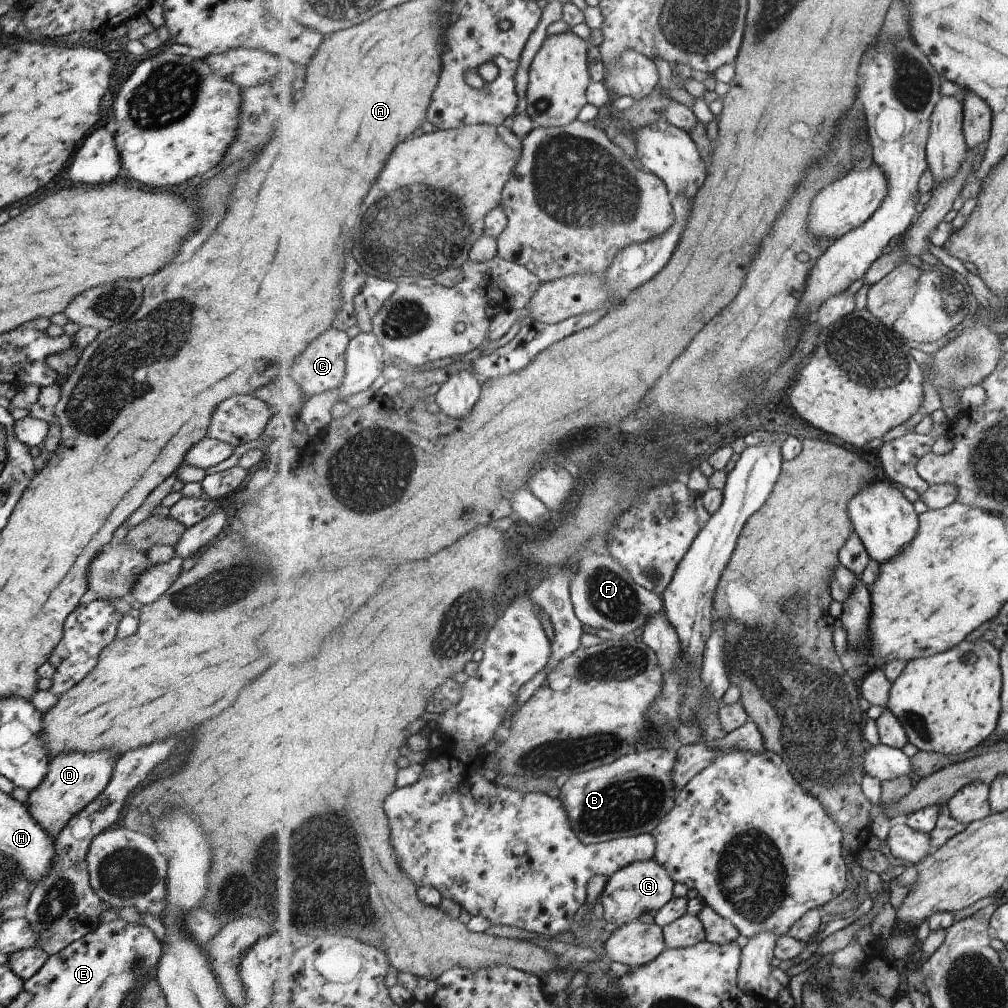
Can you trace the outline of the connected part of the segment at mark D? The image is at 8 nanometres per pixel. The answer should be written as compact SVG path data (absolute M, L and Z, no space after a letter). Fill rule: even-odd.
M61 752L49 762L49 772L41 780L39 786L35 786L27 794L27 802L24 802L27 812L43 832L49 834L49 838L56 839L61 828L67 824L71 816L80 812L91 800L101 794L101 790L107 786L115 766L115 754L109 752Z

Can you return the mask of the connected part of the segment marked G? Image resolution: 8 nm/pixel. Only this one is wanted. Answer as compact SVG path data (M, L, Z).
M657 860L633 862L630 866L619 870L613 877L608 878L604 891L599 896L601 910L608 922L623 927L631 922L636 922L645 913L656 916L663 906L667 906L675 897L676 883L669 872L659 865Z

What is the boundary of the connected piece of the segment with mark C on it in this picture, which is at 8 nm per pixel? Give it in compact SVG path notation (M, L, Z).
M332 327L325 334L321 334L319 340L311 342L311 346L303 352L303 355L299 356L299 362L295 363L295 366L289 372L303 390L307 400L311 396L325 394L325 392L338 388L343 384L345 374L347 374L346 352L350 340L351 338L349 338L347 332Z

